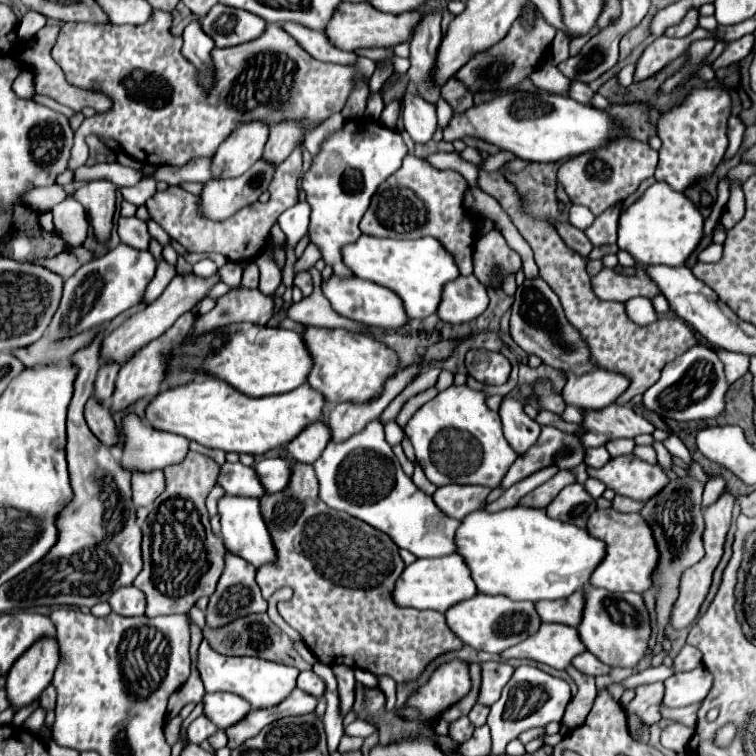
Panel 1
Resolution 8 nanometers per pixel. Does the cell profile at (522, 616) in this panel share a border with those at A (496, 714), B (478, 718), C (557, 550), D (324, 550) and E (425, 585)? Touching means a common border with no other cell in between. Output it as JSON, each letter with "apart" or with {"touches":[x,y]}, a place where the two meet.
{"A":"apart","B":"apart","C":{"touches":[508,597]},"D":{"touches":[452,630]},"E":{"touches":[461,602]}}

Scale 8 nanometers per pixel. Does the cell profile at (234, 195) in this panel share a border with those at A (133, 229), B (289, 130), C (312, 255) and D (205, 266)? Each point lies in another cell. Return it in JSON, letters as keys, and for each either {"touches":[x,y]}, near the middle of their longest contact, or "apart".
{"A":"apart","B":{"touches":[268,162]},"C":"apart","D":"apart"}

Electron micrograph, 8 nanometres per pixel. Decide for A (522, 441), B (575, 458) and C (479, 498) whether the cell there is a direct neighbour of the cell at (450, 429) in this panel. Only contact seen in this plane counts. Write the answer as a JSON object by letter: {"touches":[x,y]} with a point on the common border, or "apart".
{"A":{"touches":[504,435]},"B":{"touches":[507,470]},"C":{"touches":[465,484]}}

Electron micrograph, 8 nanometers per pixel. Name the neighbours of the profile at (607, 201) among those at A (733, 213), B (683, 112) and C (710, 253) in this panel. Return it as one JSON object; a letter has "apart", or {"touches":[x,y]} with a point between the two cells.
{"A":"apart","B":{"touches":[657,163]},"C":"apart"}

